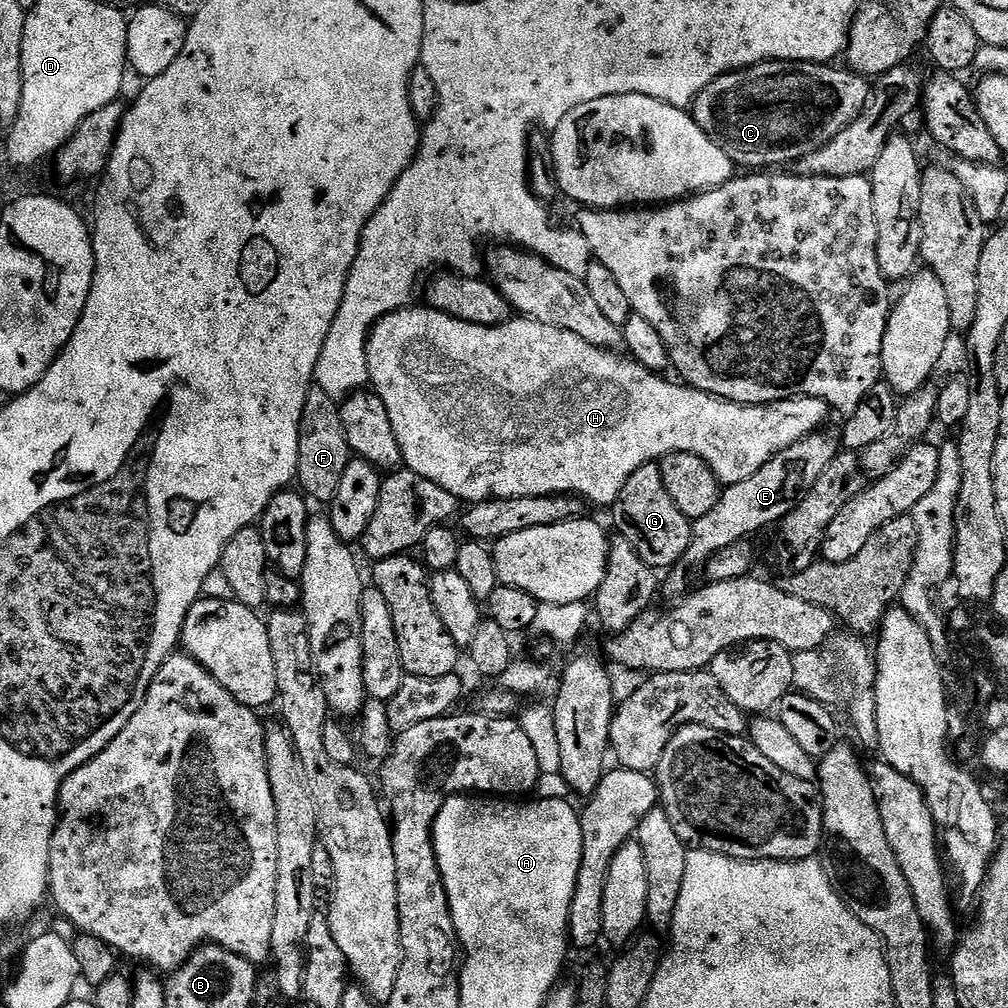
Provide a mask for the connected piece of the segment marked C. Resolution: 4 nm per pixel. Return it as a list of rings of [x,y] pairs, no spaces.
[[[763,60],[761,64],[751,64],[748,68],[739,68],[737,72],[727,72],[718,78],[714,78],[714,82],[710,82],[710,86],[706,86],[706,90],[702,90],[696,95],[696,101],[690,105],[690,114],[696,119],[700,129],[718,147],[726,150],[726,154],[731,158],[733,165],[740,167],[741,164],[744,167],[741,169],[744,170],[764,170],[769,166],[788,166],[802,159],[806,154],[826,146],[826,142],[830,142],[830,138],[834,138],[834,134],[846,130],[846,126],[850,126],[850,122],[854,122],[854,118],[858,118],[860,111],[868,105],[870,99],[869,81],[865,77],[859,76],[857,72],[845,70],[843,67],[841,67],[842,69],[832,67],[836,66],[831,63],[811,64],[810,62],[798,62],[797,60]]]

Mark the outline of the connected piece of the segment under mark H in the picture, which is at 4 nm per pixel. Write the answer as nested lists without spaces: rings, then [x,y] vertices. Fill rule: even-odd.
[[[416,307],[399,308],[396,312],[383,316],[372,327],[368,338],[368,379],[376,395],[382,398],[386,414],[390,414],[394,438],[401,448],[403,467],[414,470],[414,474],[422,474],[422,478],[430,478],[430,482],[442,486],[442,490],[450,490],[450,494],[454,494],[460,502],[569,495],[578,496],[589,505],[611,506],[615,504],[618,494],[622,494],[622,486],[626,486],[626,478],[630,478],[634,470],[659,461],[660,457],[669,456],[671,452],[689,452],[702,458],[708,463],[710,470],[714,470],[721,485],[746,482],[746,478],[750,478],[750,474],[758,474],[758,470],[762,470],[762,466],[766,466],[766,462],[770,462],[774,454],[794,446],[794,442],[806,438],[810,433],[823,429],[824,419],[830,415],[825,400],[809,396],[775,400],[772,404],[736,404],[733,400],[722,400],[680,382],[671,384],[664,380],[668,378],[646,370],[631,358],[616,356],[620,354],[594,346],[586,342],[586,338],[578,338],[578,334],[570,330],[562,330],[558,326],[543,324],[531,318],[513,318],[498,326],[474,326],[474,322],[450,318],[450,314],[439,312],[437,308]]]

